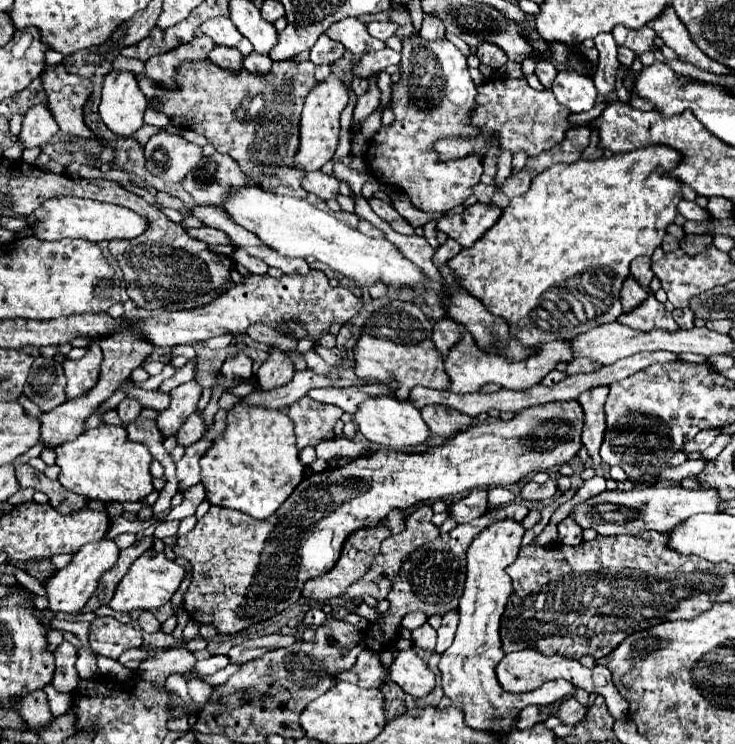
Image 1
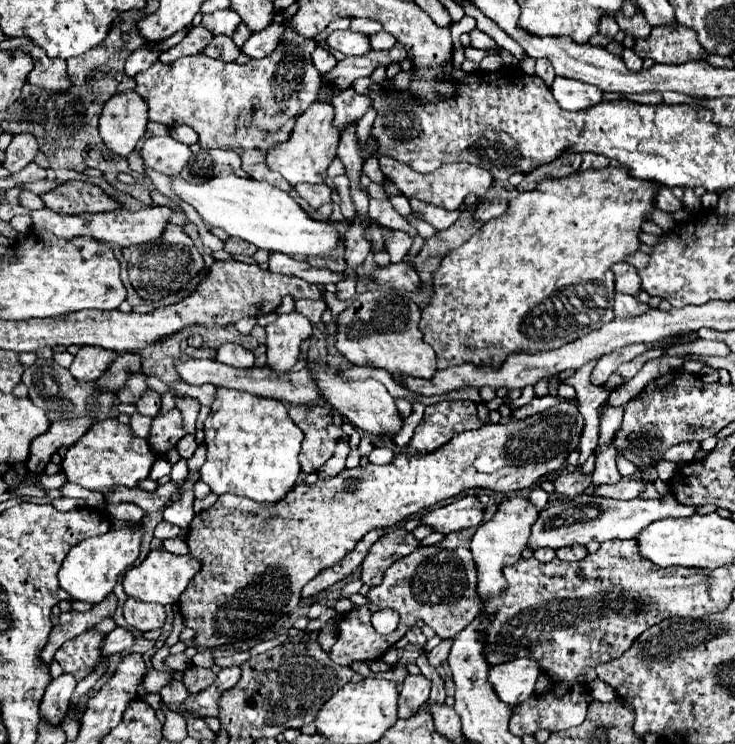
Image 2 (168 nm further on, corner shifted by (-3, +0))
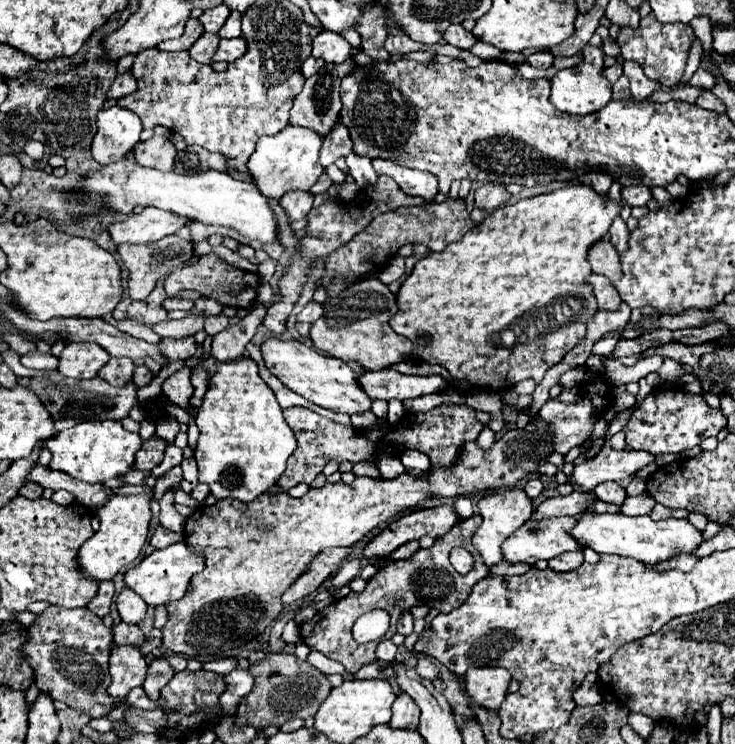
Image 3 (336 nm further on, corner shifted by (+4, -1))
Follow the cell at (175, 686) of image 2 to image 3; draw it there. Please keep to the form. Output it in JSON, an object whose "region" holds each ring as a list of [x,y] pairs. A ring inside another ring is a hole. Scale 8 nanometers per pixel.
{"region":[[[157,658],[149,664],[149,670],[147,670],[147,678],[143,682],[143,690],[147,692],[149,700],[157,702],[159,700],[159,692],[161,688],[173,678],[173,668],[171,664],[165,660],[165,658]]]}

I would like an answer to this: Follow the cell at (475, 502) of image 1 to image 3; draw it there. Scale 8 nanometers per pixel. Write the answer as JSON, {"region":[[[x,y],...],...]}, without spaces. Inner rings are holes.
{"region":[[[435,506],[427,510],[417,510],[411,514],[405,514],[403,518],[389,524],[385,530],[381,530],[363,550],[363,558],[387,558],[393,550],[399,546],[419,540],[421,536],[433,536],[441,538],[447,534],[455,524],[459,522],[455,510],[451,506]]]}

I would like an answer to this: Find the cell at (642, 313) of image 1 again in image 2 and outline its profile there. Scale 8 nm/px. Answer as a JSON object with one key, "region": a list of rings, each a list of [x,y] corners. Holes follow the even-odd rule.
{"region":[[[616,293],[614,297],[614,315],[616,317],[638,317],[650,309],[648,303],[640,303],[636,297]]]}

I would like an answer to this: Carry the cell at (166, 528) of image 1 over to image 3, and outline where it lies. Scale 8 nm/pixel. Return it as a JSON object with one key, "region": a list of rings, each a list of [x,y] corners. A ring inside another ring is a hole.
{"region":[[[159,526],[159,528],[155,530],[153,538],[151,538],[151,544],[153,544],[153,548],[167,548],[169,544],[175,544],[175,542],[179,542],[179,540],[183,540],[181,534],[175,534],[175,532]]]}

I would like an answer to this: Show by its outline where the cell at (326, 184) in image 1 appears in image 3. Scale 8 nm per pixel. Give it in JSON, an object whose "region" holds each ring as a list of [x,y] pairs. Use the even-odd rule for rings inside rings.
{"region":[[[293,190],[293,192],[287,192],[279,204],[283,206],[283,210],[287,212],[289,216],[289,222],[295,222],[295,220],[301,220],[309,214],[311,206],[313,206],[313,194],[311,192],[301,192],[301,190]]]}

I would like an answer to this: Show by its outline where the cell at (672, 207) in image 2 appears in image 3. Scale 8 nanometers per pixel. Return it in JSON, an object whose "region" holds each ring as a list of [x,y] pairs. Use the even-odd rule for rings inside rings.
{"region":[[[629,186],[621,190],[621,198],[629,206],[645,206],[651,200],[651,190],[647,186]]]}

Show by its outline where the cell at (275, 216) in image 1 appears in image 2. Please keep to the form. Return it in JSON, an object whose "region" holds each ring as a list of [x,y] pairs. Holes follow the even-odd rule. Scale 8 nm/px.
{"region":[[[222,173],[206,183],[194,185],[176,177],[174,191],[178,197],[190,203],[208,225],[222,227],[228,235],[246,239],[260,249],[312,257],[334,253],[334,249],[338,249],[342,243],[336,223],[312,219],[286,191],[266,181],[242,179],[234,173]]]}

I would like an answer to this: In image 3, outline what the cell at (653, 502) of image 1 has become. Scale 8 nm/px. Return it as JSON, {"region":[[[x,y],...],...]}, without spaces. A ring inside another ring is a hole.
{"region":[[[577,516],[549,518],[541,522],[525,522],[507,542],[503,542],[503,560],[509,564],[529,564],[535,566],[539,560],[551,560],[567,550],[581,550],[581,546],[571,538],[571,530]]]}

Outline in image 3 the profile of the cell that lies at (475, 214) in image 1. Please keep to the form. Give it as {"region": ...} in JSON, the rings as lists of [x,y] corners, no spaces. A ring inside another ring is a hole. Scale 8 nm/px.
{"region":[[[483,184],[475,190],[475,206],[477,208],[487,208],[487,210],[495,210],[503,204],[507,204],[513,196],[507,192],[507,188],[503,184]]]}

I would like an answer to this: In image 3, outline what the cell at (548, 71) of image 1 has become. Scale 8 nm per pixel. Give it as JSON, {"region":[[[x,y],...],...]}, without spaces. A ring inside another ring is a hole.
{"region":[[[537,52],[537,54],[527,56],[527,62],[529,62],[533,68],[547,70],[547,68],[551,68],[551,64],[553,64],[553,54],[551,54],[551,52]]]}

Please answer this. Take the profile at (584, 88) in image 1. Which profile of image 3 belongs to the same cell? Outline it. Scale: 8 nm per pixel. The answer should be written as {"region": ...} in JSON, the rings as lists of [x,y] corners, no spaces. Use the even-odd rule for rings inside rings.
{"region":[[[587,44],[581,50],[581,56],[583,56],[583,60],[579,64],[559,70],[551,80],[551,104],[555,108],[559,108],[561,112],[567,112],[573,116],[593,114],[593,112],[601,110],[603,106],[607,106],[607,102],[611,100],[611,84],[607,82],[607,78],[603,78],[605,54],[597,46]]]}

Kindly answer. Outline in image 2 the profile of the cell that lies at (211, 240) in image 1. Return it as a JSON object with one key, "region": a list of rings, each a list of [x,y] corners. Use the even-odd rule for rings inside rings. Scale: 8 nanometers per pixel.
{"region":[[[230,237],[224,241],[224,251],[228,251],[230,255],[254,255],[256,249],[258,249],[256,245],[238,237]]]}

